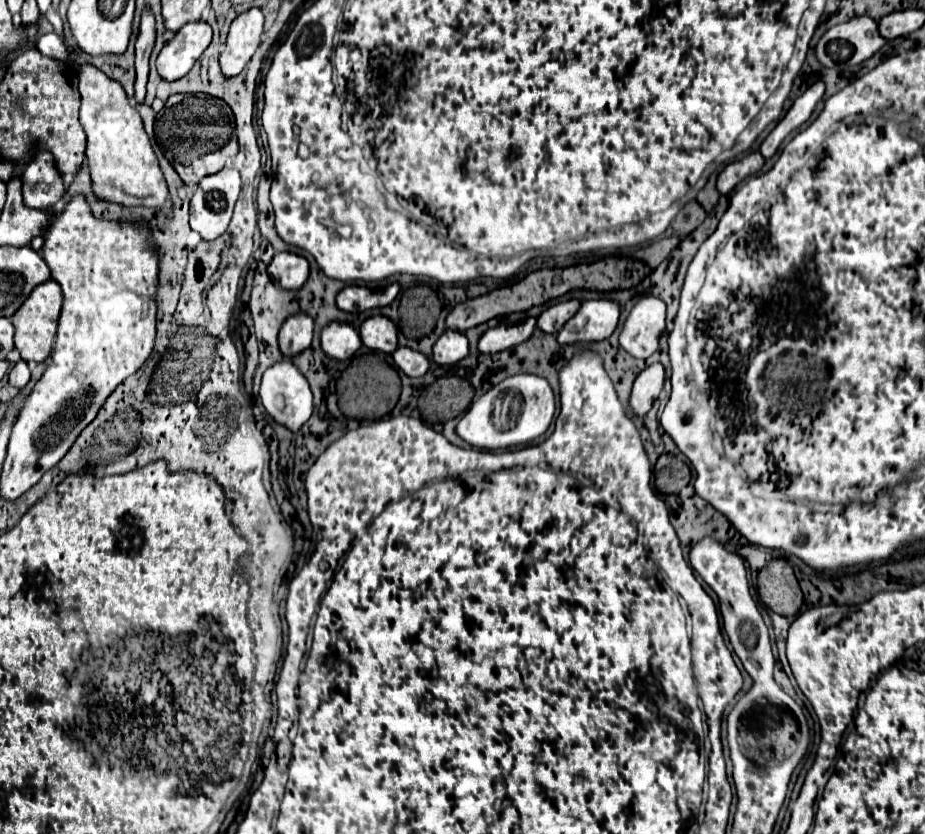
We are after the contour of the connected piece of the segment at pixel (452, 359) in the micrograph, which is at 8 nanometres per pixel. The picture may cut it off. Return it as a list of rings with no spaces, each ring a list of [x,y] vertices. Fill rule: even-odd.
[[[445,330],[433,346],[433,360],[437,364],[455,364],[469,354],[469,340],[457,330]]]

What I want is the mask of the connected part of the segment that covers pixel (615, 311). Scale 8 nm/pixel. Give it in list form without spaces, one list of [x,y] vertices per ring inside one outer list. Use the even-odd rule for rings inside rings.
[[[599,298],[581,304],[579,312],[557,334],[559,344],[595,342],[609,338],[619,322],[621,304],[615,300]]]

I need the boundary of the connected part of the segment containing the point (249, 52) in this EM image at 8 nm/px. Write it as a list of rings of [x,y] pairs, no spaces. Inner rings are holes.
[[[249,8],[233,20],[225,50],[219,58],[225,76],[237,76],[245,68],[247,60],[255,54],[263,34],[263,22],[265,18],[261,8]]]

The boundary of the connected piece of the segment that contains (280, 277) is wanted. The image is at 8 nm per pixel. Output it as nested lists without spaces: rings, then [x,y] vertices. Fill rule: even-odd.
[[[279,252],[269,264],[269,276],[287,290],[297,290],[309,276],[309,262],[295,252]]]

